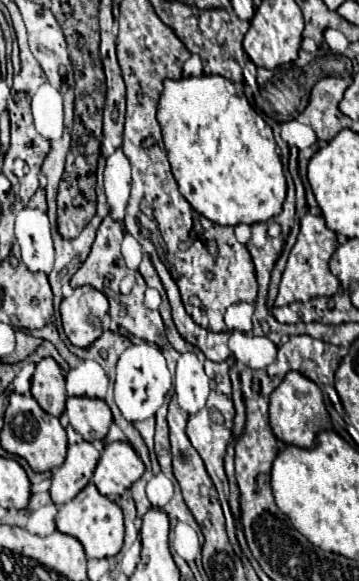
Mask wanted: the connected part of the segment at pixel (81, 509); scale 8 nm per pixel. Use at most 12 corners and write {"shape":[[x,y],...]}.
{"shape":[[90,482],[62,504],[56,530],[88,558],[116,556],[122,510]]}

